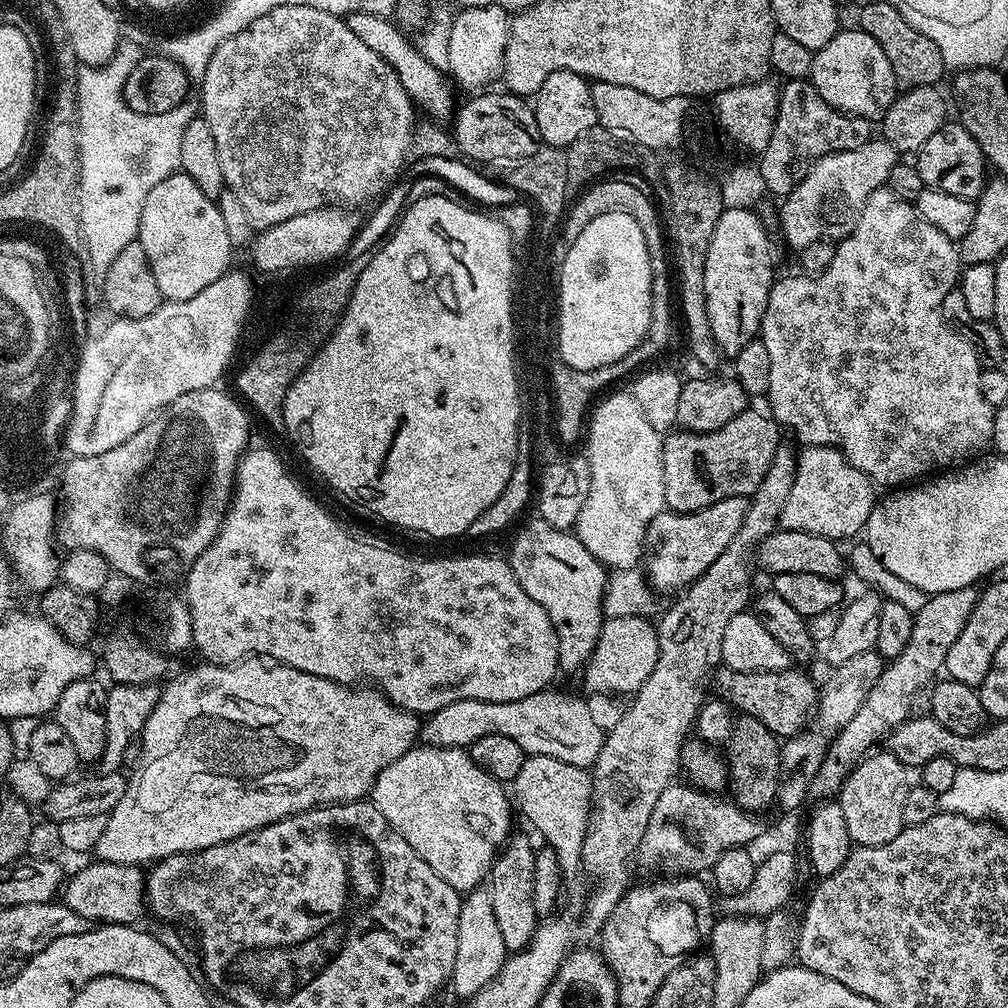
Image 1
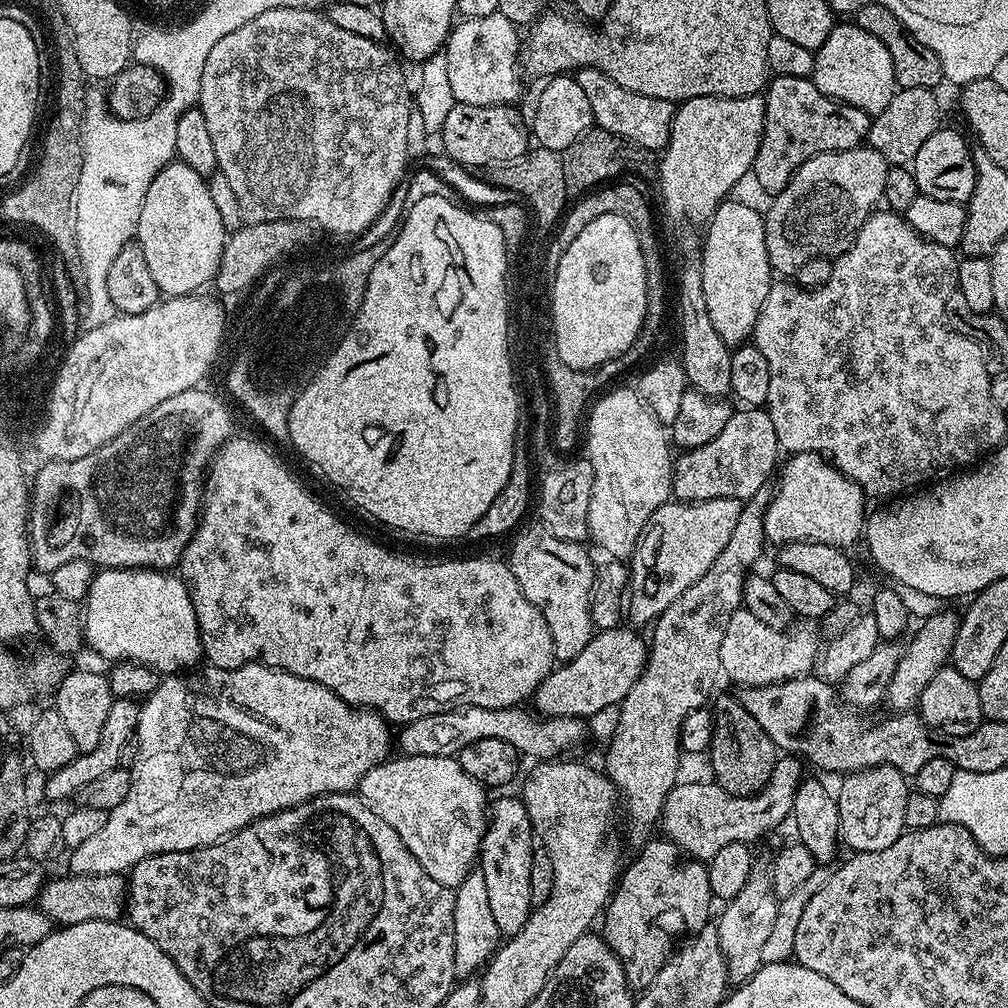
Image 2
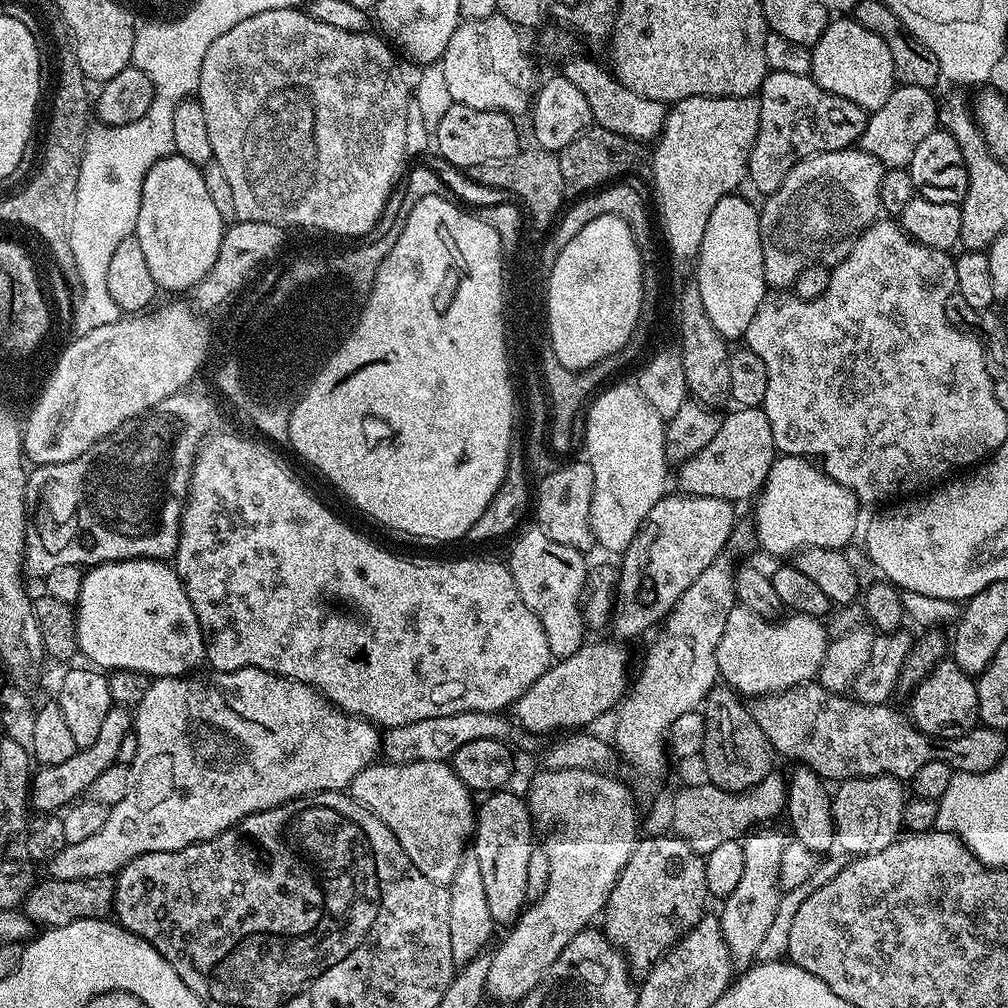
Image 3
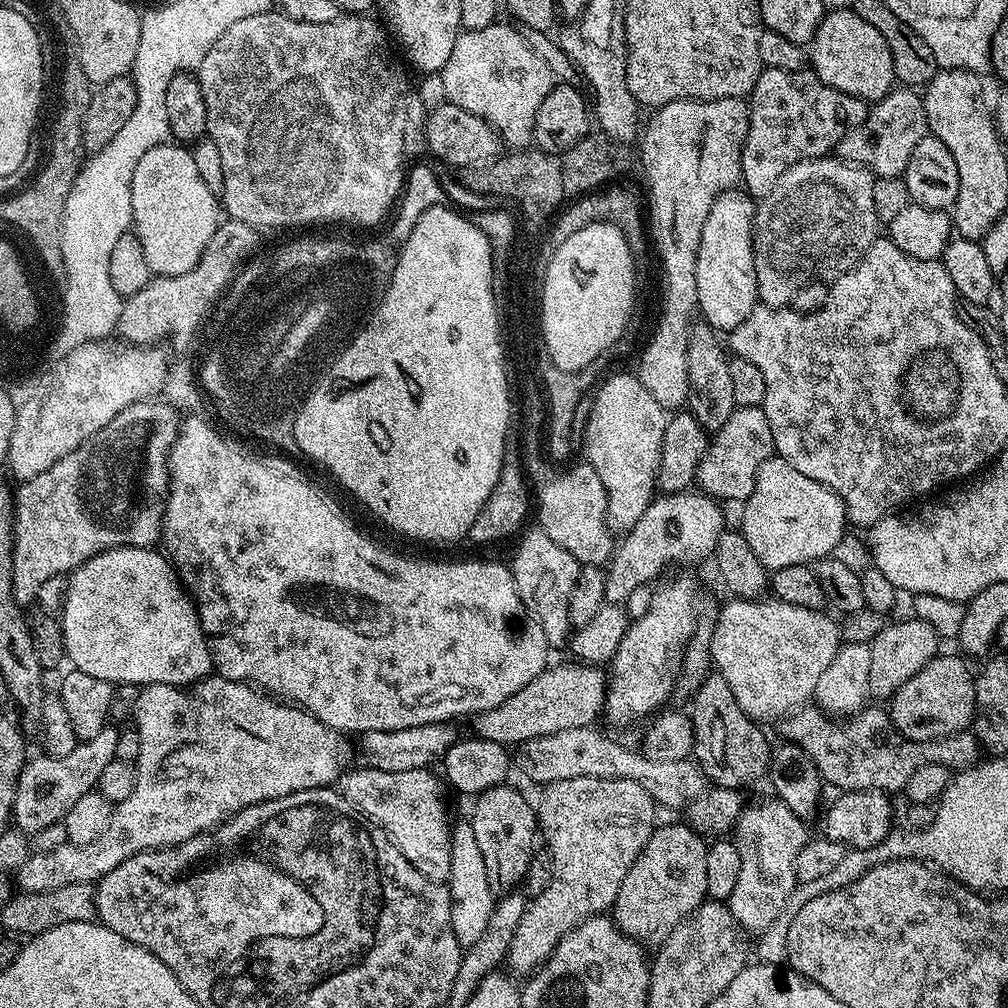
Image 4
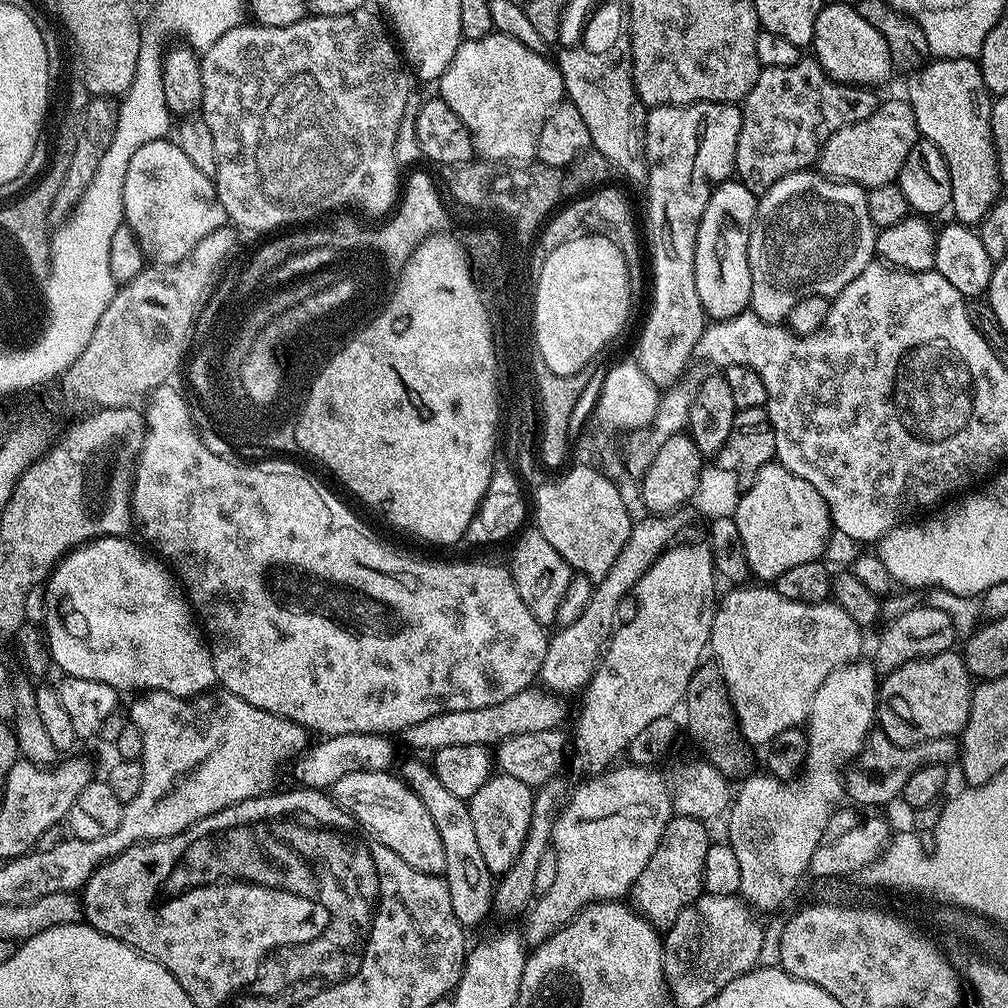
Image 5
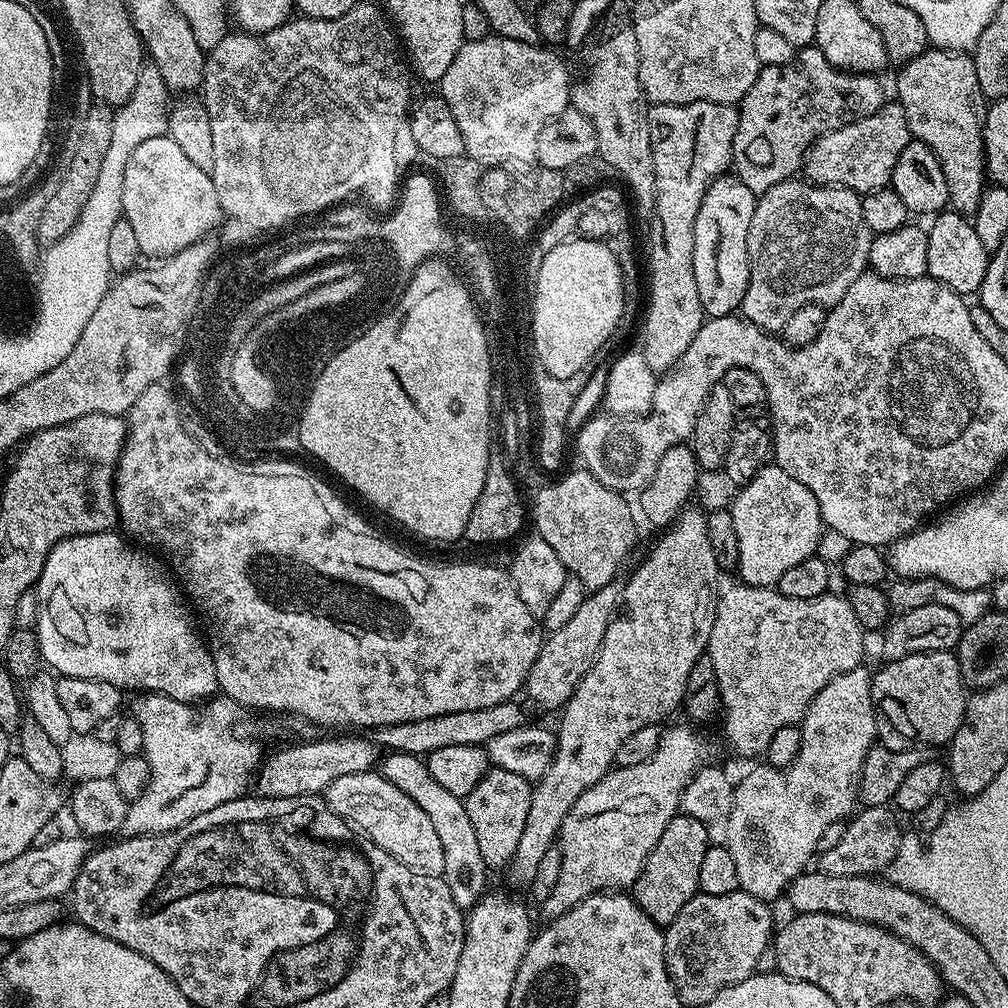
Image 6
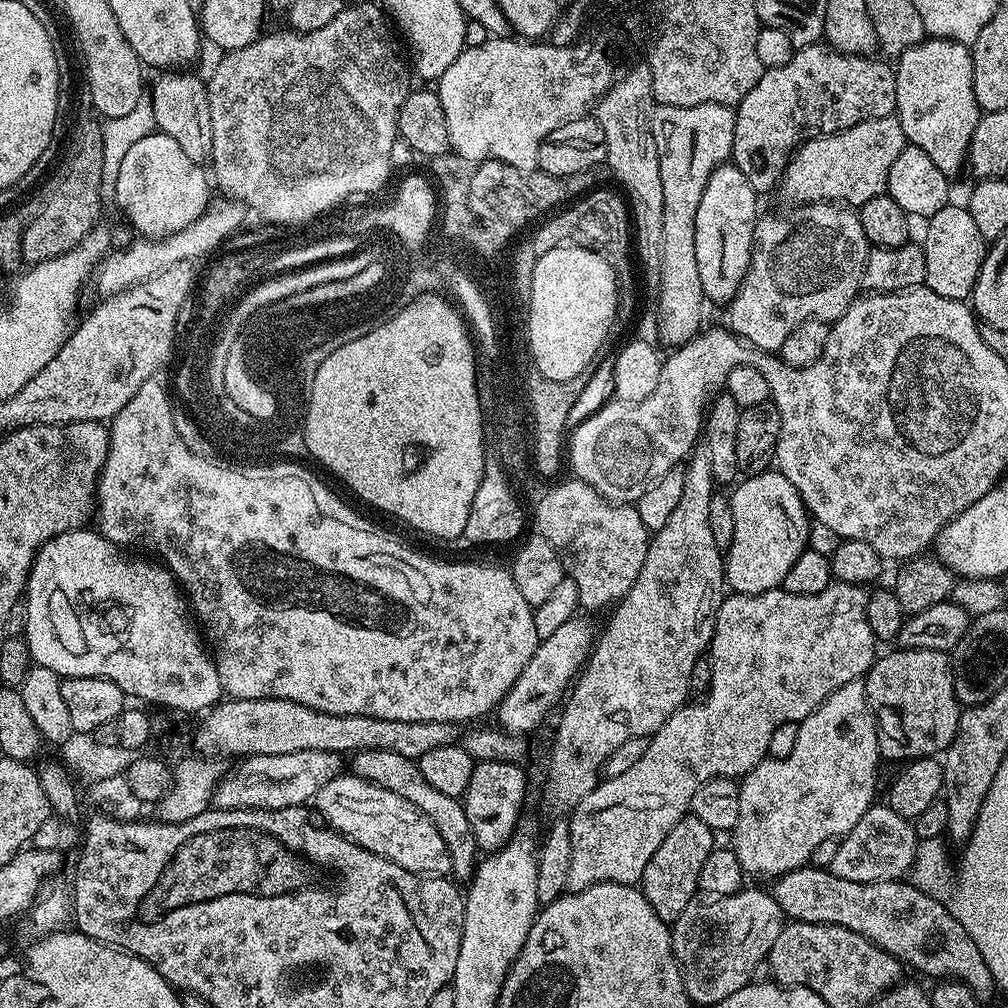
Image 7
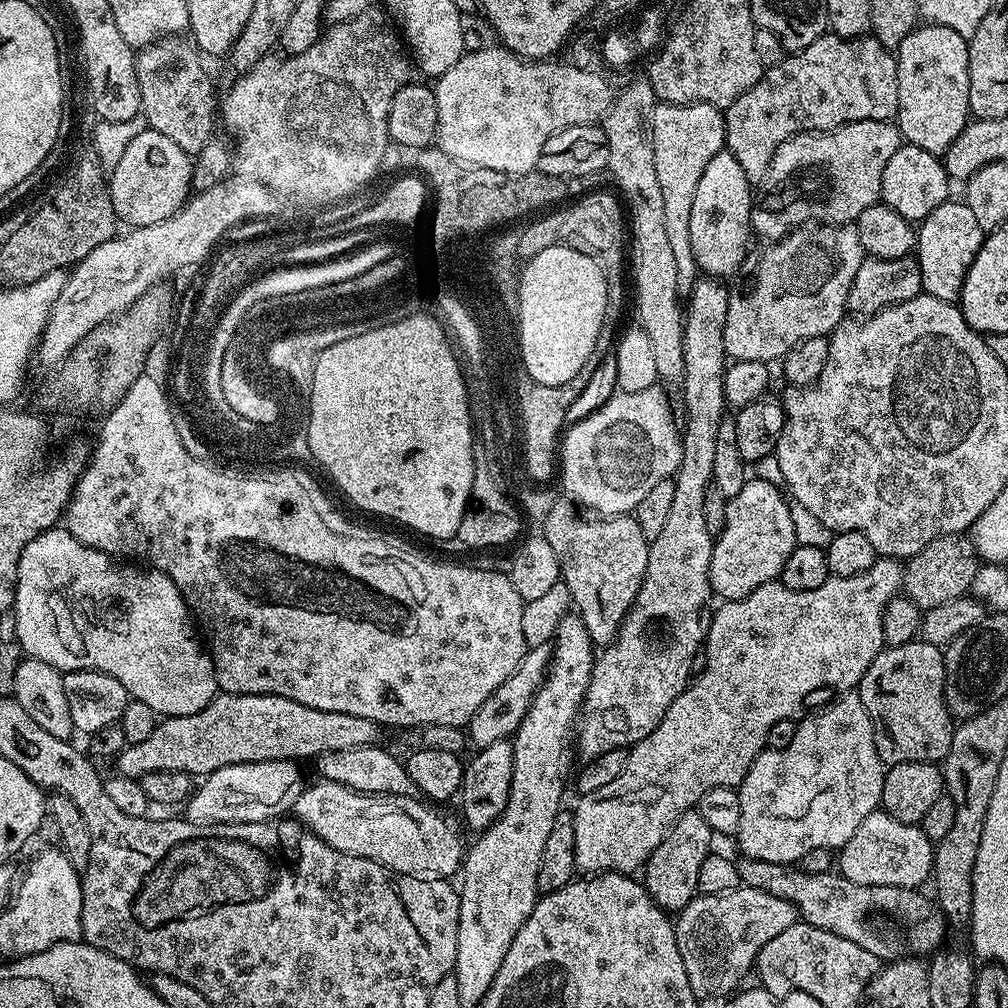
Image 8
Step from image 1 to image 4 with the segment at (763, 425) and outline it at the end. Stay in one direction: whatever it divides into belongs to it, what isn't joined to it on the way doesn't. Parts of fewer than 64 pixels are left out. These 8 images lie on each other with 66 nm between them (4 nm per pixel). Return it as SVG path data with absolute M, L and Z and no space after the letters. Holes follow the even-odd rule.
M763 407L737 408L731 418L711 437L706 454L696 471L695 483L699 491L717 501L747 500L754 490L762 462L773 455L770 422L766 422Z

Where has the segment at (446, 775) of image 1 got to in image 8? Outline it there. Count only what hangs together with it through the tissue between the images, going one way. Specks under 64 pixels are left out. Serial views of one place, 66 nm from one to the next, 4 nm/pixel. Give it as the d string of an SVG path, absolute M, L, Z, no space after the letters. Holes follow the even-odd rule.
M323 778L317 781L317 784L309 783L305 787L296 803L294 816L312 835L318 836L322 843L329 844L339 852L385 864L390 870L407 876L452 878L455 872L457 875L461 871L466 844L460 841L459 830L442 813L435 812L431 803L410 796L366 796L363 792L351 792L338 782Z

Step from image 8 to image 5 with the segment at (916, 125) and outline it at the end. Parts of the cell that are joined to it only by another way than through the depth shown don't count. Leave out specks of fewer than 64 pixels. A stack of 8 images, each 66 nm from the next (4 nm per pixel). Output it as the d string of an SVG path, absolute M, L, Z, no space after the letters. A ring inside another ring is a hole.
M950 58L949 60L933 59L911 77L906 99L914 110L914 118L918 122L918 130L923 139L934 142L939 148L942 158L946 158L946 166L950 170L950 186L952 187L952 203L955 223L969 226L979 225L996 201L1001 199L1002 181L1000 163L996 161L996 147L992 141L992 105L993 97L984 85L982 70L976 60L966 58Z

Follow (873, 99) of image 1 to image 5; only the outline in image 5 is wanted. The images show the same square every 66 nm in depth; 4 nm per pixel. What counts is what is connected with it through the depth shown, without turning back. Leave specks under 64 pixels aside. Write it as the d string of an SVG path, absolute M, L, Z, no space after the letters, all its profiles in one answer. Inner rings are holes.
M825 3L820 9L818 18L814 22L814 38L810 45L811 55L822 66L822 70L831 80L837 80L839 84L854 84L858 88L875 89L875 84L884 84L891 76L894 76L892 59L890 58L890 46L886 46L886 38L858 14L858 10L851 3L832 4Z

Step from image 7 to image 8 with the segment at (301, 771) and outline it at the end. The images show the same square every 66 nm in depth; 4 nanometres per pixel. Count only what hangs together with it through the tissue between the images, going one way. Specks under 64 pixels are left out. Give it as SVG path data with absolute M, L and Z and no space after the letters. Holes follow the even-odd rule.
M294 760L242 762L222 766L203 777L186 801L187 819L196 824L263 824L275 821L283 812L291 813L304 793L306 779Z

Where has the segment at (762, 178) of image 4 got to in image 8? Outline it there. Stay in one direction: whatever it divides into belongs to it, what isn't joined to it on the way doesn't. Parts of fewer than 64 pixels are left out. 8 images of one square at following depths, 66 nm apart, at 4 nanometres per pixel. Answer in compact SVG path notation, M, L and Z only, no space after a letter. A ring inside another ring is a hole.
M825 34L810 46L769 67L746 94L723 109L724 143L727 151L738 158L738 166L753 182L759 182L770 166L770 158L791 136L800 132L830 132L850 122L863 120L892 120L898 110L898 70L896 57L882 42L869 34L866 36L837 36Z

